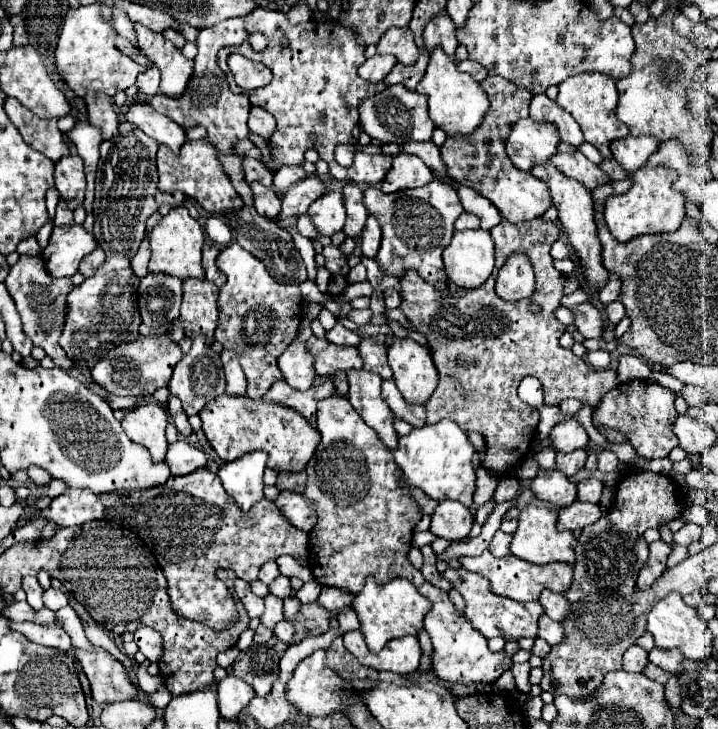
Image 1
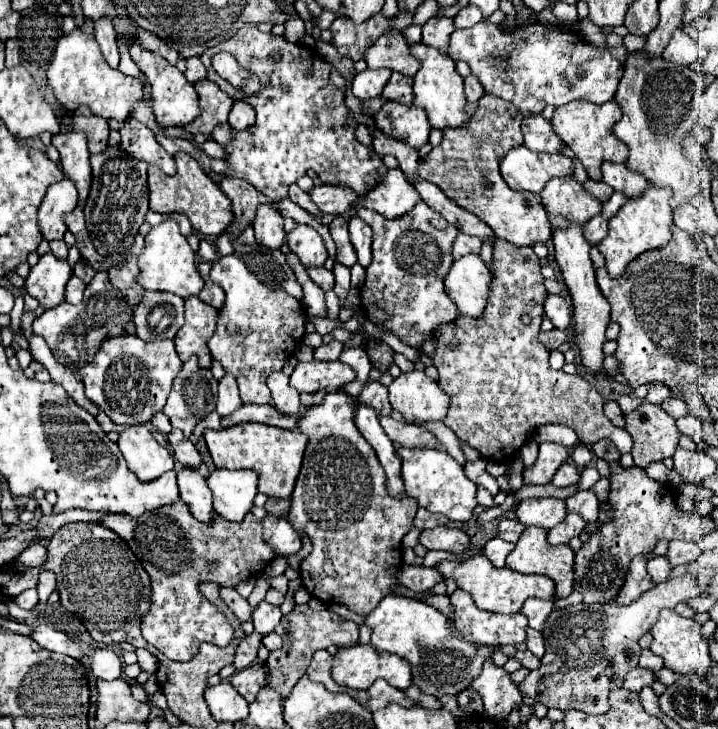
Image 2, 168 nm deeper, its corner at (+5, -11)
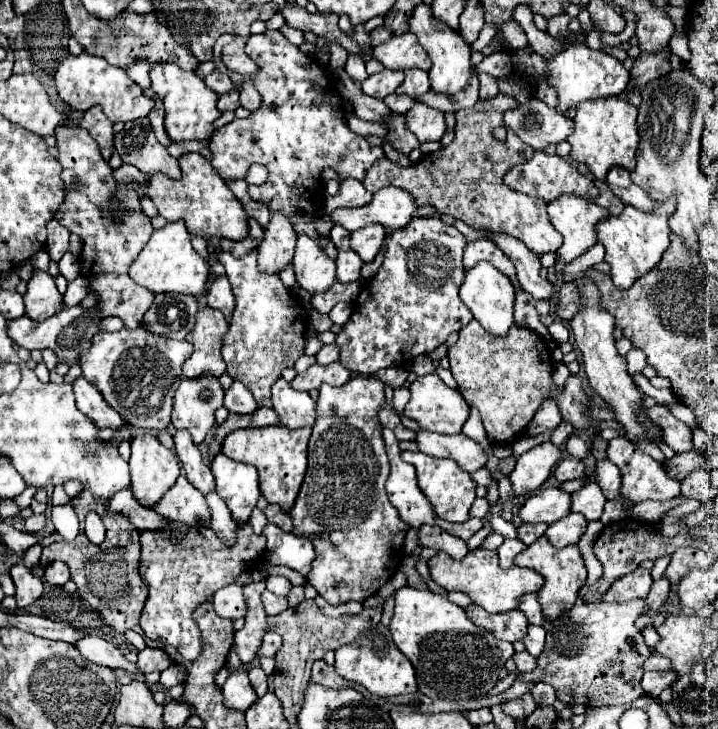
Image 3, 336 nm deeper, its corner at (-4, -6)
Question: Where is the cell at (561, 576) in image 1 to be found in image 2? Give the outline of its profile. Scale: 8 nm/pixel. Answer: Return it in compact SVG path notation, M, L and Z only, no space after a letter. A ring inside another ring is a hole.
M478 554L466 562L448 562L442 560L436 564L438 572L444 580L452 578L458 588L468 592L480 610L496 612L496 614L516 614L520 612L526 598L542 598L550 600L554 594L554 582L548 576L536 576L536 574L518 574L510 568L494 568L484 554Z

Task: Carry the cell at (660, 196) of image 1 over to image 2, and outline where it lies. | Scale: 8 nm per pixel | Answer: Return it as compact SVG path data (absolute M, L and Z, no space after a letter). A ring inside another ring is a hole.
M648 188L646 194L638 200L628 200L616 216L610 218L608 222L608 236L600 242L598 250L606 260L606 270L612 278L618 278L624 270L626 264L630 264L636 256L640 256L646 250L656 250L662 248L670 242L670 226L672 226L672 208L670 208L670 198L672 190L670 188Z

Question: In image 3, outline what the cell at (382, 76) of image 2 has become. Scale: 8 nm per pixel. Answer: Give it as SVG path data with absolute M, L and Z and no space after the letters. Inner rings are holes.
M383 69L383 71L379 71L379 73L369 75L369 77L361 83L361 89L363 89L365 95L383 99L383 97L387 97L389 93L395 93L395 89L401 85L401 79L403 79L403 71Z

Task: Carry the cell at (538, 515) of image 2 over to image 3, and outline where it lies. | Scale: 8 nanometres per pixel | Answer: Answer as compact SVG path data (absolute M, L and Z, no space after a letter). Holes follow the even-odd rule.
M559 487L537 489L521 507L519 517L527 523L555 523L571 513L571 495Z

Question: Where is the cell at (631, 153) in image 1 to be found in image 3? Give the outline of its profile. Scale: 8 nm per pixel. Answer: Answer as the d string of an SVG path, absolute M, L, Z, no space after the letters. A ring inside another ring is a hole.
M613 167L613 169L609 171L609 175L607 175L605 181L607 181L607 185L611 187L611 191L613 191L623 203L633 205L633 207L637 207L637 209L641 209L641 211L653 211L655 201L649 199L649 195L647 195L641 187L637 187L637 185L631 181L627 169L623 169L623 167Z

